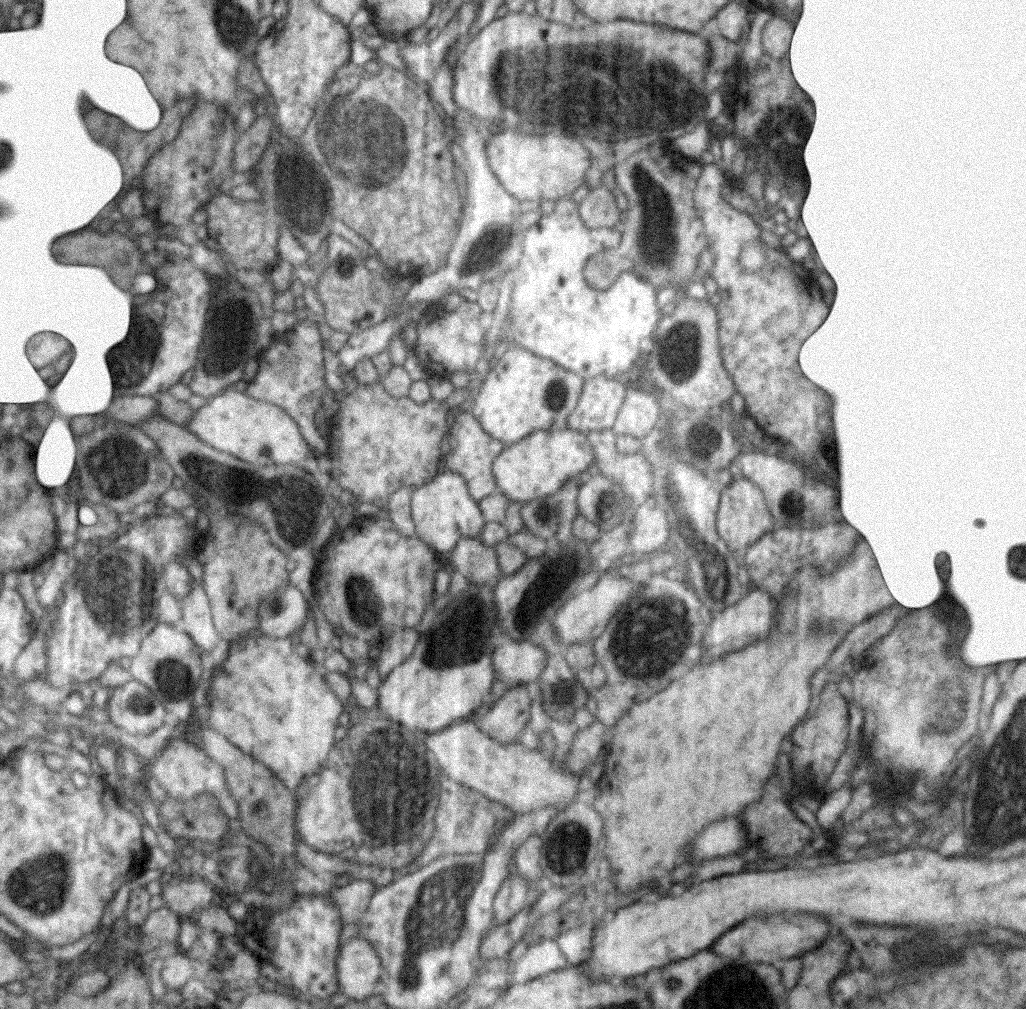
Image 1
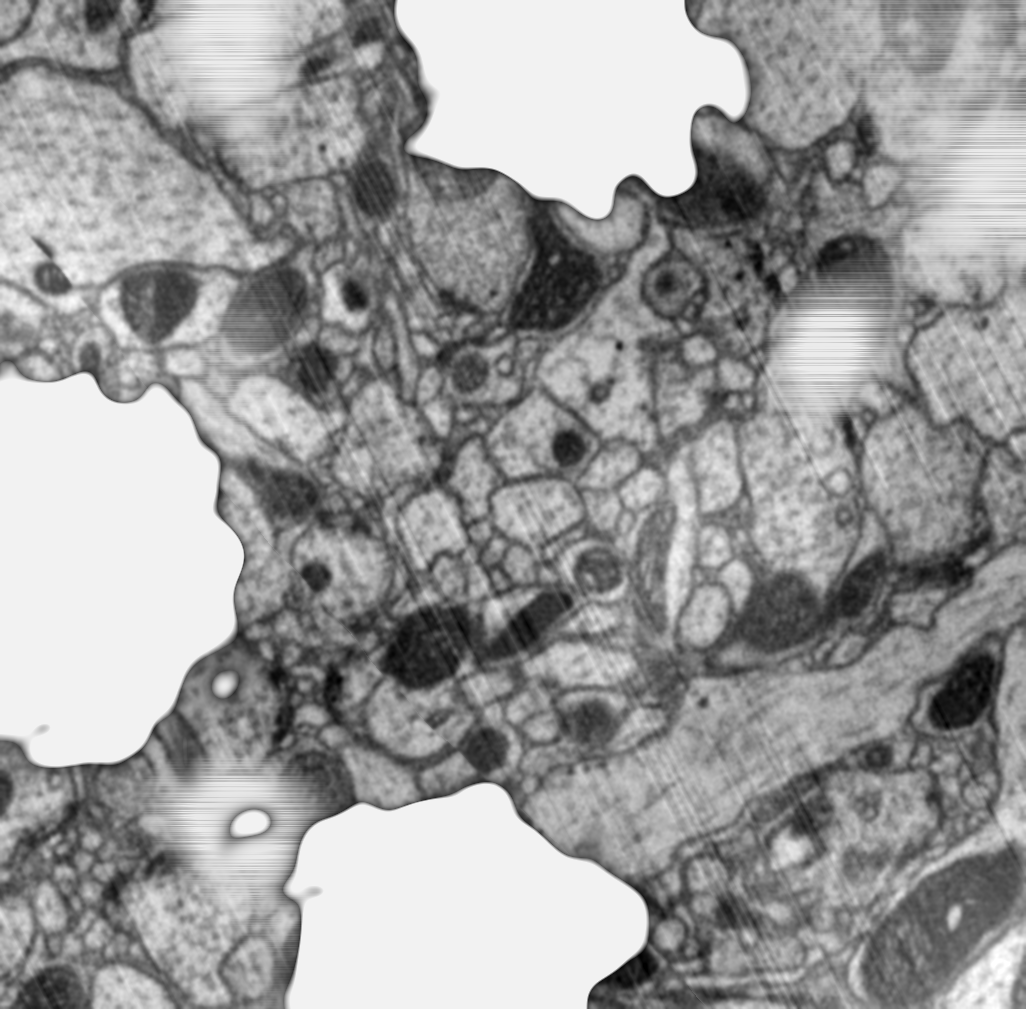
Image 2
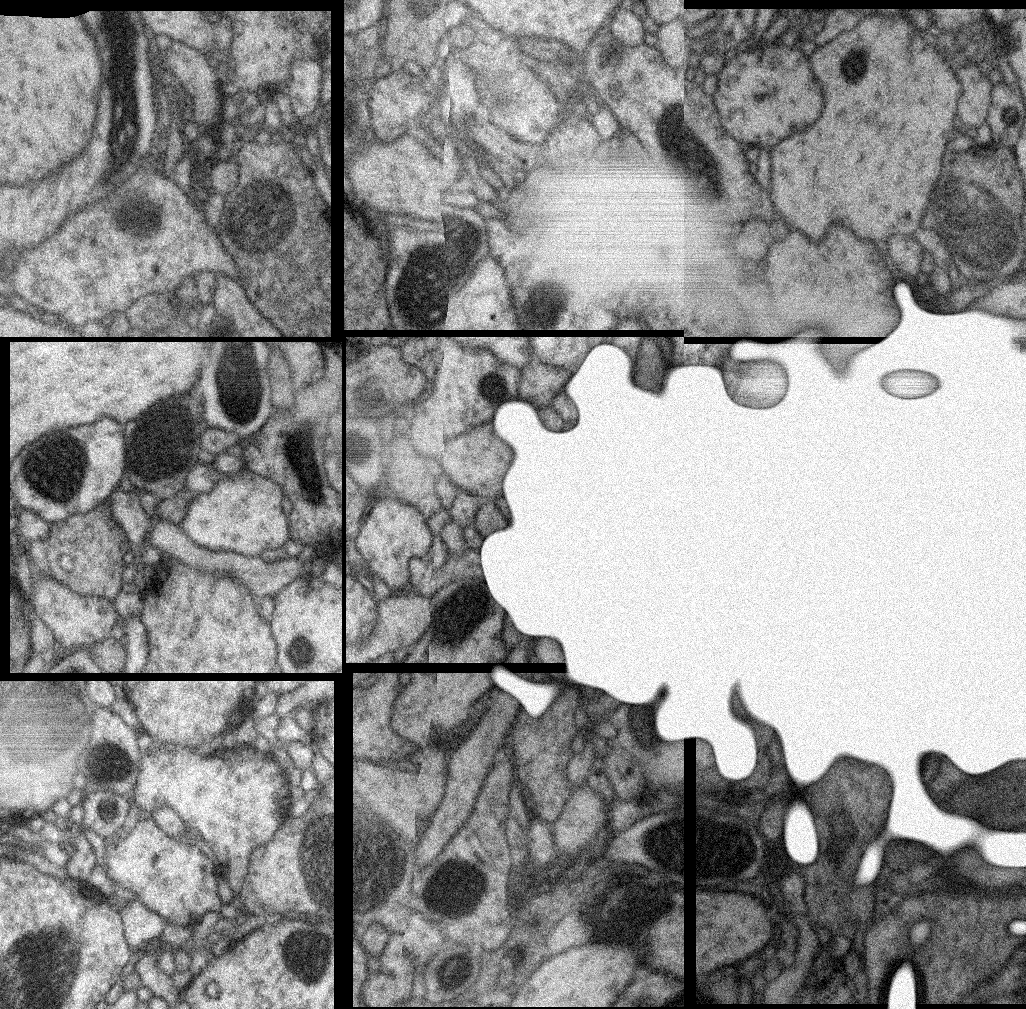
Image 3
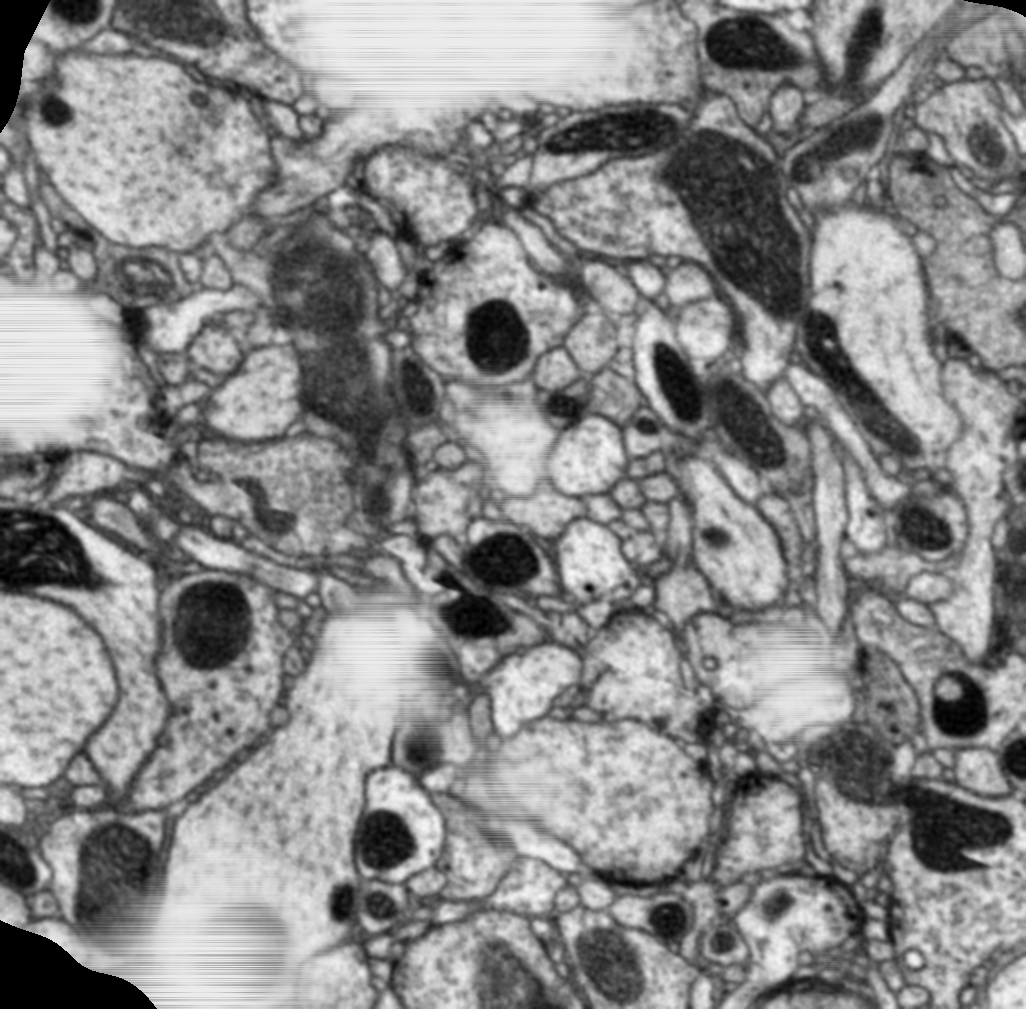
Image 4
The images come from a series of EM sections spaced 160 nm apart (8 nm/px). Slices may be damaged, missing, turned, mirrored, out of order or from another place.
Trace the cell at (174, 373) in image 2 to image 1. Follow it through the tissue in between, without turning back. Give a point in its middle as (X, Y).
(130, 411)

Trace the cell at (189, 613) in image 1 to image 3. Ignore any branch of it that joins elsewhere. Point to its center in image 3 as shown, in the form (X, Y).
(136, 639)

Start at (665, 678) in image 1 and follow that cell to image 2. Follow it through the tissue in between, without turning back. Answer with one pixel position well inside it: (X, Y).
(589, 717)

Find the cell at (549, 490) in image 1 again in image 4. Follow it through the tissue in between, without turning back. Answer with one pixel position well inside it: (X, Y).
(590, 457)

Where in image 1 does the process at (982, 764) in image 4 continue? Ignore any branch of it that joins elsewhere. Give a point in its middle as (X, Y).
(359, 972)

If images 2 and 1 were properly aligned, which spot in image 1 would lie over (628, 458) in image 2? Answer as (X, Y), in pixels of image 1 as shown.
(611, 371)

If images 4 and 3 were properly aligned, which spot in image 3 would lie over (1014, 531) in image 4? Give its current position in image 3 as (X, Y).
(628, 854)

